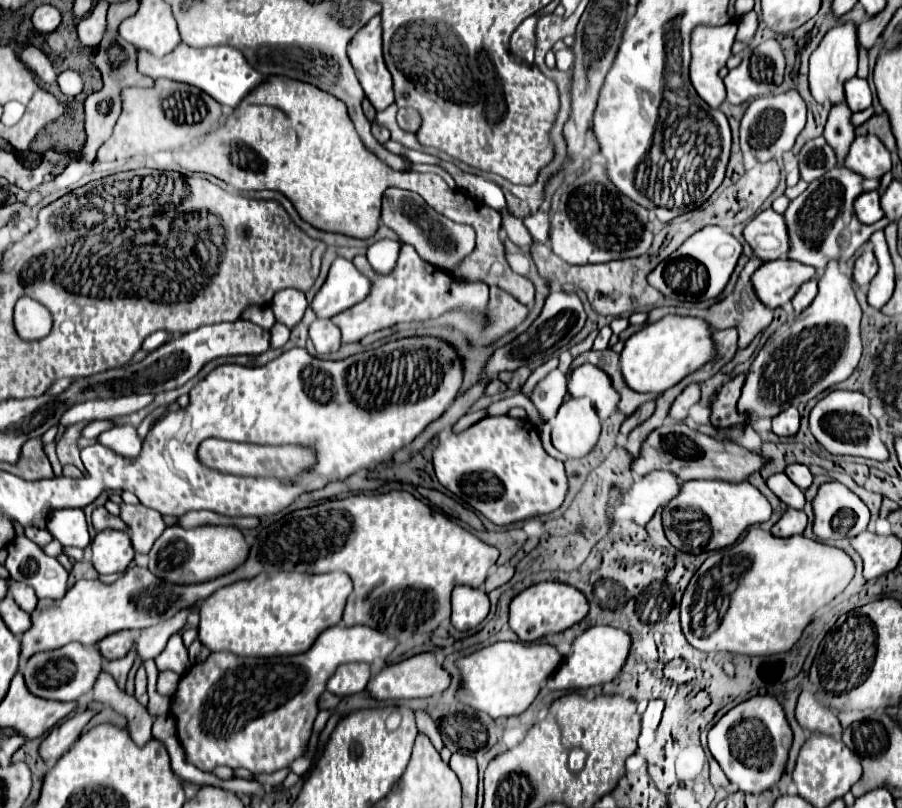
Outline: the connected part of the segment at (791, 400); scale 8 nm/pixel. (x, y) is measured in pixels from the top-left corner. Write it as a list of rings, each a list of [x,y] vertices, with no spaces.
[[[831,260],[819,278],[819,292],[811,306],[795,316],[793,322],[783,324],[759,350],[757,358],[753,360],[753,366],[747,374],[747,382],[743,386],[741,398],[739,398],[739,412],[747,412],[759,418],[773,418],[779,412],[783,412],[789,406],[795,406],[799,402],[809,402],[811,398],[819,396],[821,392],[829,390],[831,386],[847,380],[859,358],[861,358],[861,338],[859,338],[859,322],[861,322],[861,308],[857,304],[855,292],[853,292],[853,280],[849,272],[843,268],[839,260]]]

